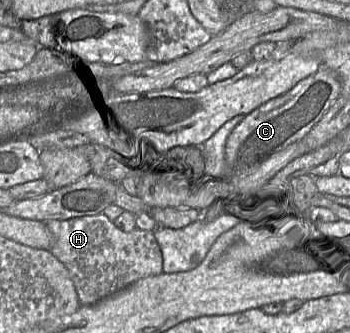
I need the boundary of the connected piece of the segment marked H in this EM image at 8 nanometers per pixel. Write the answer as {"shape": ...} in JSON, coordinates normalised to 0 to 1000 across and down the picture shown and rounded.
{"shape":[[[294,640],[194,661],[120,667],[131,670],[154,709],[154,733],[143,760],[177,787],[197,814],[231,916],[271,913],[366,862],[397,838],[454,826],[466,817],[463,760],[437,694],[414,694],[389,682],[371,697],[351,697]]]}

